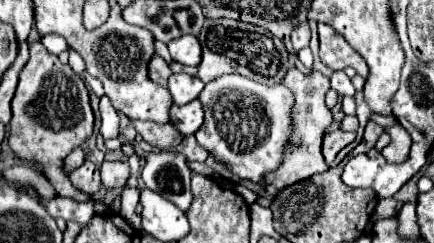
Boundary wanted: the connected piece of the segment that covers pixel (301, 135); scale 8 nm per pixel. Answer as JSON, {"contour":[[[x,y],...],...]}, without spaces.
{"contour":[[[290,67],[282,85],[290,87],[290,91],[296,97],[296,103],[292,107],[292,119],[294,119],[294,135],[290,143],[284,149],[284,163],[276,173],[268,177],[268,185],[276,189],[284,189],[288,185],[294,185],[296,181],[304,181],[306,177],[312,177],[316,173],[324,173],[328,169],[320,147],[322,147],[322,135],[324,129],[332,123],[332,113],[324,103],[324,95],[330,89],[330,79],[324,77],[320,71],[312,71],[312,75],[300,73],[296,67]]]}

